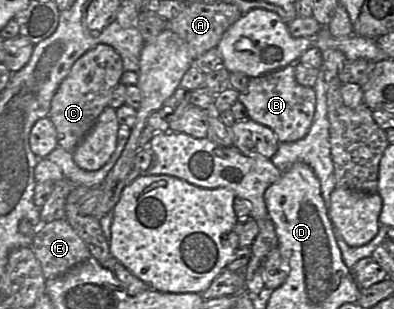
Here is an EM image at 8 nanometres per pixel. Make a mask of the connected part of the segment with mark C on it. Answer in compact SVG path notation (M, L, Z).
M99 44L76 60L54 94L48 114L57 132L58 147L74 152L103 110L109 106L110 95L120 83L123 73L122 58L110 45Z

